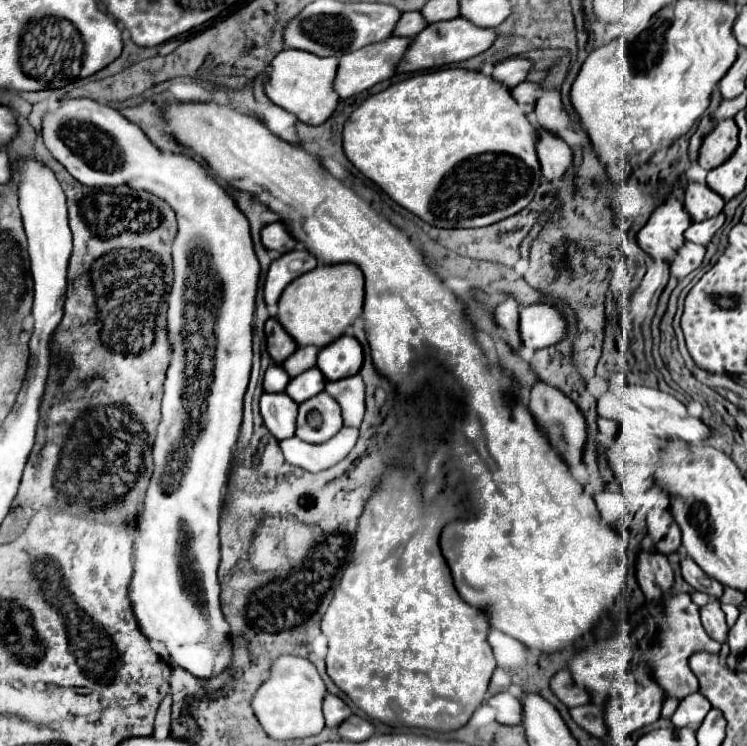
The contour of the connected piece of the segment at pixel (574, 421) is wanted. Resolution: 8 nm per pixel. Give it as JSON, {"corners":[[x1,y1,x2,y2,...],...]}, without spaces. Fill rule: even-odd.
{"corners":[[535,382,531,388,531,402,529,402,529,410,535,416,539,428,543,428,543,432,547,434,549,442,553,444,553,448,557,448,557,452,561,454,561,458,569,464,569,466,577,466,581,464,581,456,583,456,583,444,587,438,585,432,585,420,583,414,577,410,577,406,555,386,549,386,545,382]]}

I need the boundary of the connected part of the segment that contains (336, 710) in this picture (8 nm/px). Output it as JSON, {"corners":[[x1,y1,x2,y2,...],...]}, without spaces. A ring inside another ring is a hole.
{"corners":[[329,694,323,698,323,714,325,714,327,726,335,728,337,724,341,724,341,720,347,720,351,716,351,710,341,698]]}

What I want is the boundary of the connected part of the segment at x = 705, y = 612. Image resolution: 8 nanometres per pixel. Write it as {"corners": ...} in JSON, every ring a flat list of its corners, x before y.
{"corners":[[713,600,713,602,705,604,705,606,701,606,699,612,701,612,701,624,703,624,705,632,707,632,713,640,717,640,717,642,723,644,729,628,727,628,727,624,725,624,725,614,723,614,723,610,721,610,719,600]]}

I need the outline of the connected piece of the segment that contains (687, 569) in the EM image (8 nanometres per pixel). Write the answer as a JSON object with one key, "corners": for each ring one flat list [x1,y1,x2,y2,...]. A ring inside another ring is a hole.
{"corners":[[683,558,681,560,681,572,683,572,683,578,699,592,705,592,713,598,721,598,723,596,723,584,711,576,707,576,691,558]]}

